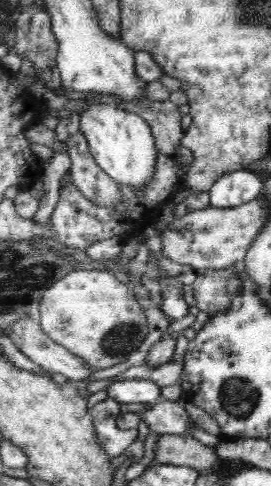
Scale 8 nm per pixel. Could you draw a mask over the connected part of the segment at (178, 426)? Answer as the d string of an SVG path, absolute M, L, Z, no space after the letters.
M162 399L153 404L149 410L139 413L140 420L150 428L151 433L162 435L163 433L174 433L181 436L189 435L188 426L191 419L184 406L178 401Z

